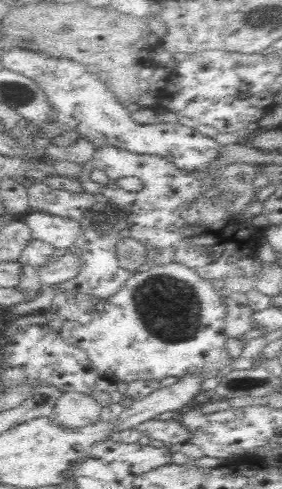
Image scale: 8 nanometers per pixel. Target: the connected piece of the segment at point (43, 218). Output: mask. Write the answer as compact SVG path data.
M29 211L19 220L30 228L32 240L48 243L57 253L68 251L82 235L78 222L43 212Z

